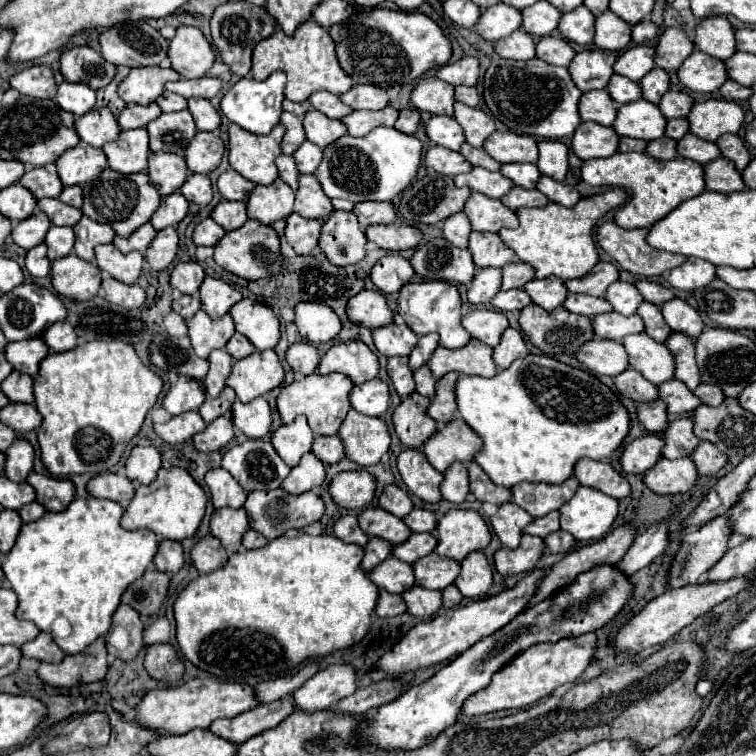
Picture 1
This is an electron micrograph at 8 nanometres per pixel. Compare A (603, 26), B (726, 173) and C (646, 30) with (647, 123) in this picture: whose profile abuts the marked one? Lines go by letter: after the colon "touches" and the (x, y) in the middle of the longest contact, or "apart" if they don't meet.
A: apart
B: apart
C: apart

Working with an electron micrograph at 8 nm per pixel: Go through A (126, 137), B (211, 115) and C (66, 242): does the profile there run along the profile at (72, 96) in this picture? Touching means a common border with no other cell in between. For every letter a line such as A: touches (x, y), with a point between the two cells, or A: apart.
A: apart
B: apart
C: apart

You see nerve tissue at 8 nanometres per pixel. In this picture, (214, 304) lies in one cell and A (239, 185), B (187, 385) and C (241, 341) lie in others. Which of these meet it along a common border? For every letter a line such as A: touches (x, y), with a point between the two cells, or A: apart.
A: apart
B: apart
C: apart

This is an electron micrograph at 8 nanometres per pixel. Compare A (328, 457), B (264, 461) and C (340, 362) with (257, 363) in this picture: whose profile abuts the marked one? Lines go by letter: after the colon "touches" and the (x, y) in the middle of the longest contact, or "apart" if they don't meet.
A: apart
B: apart
C: apart

